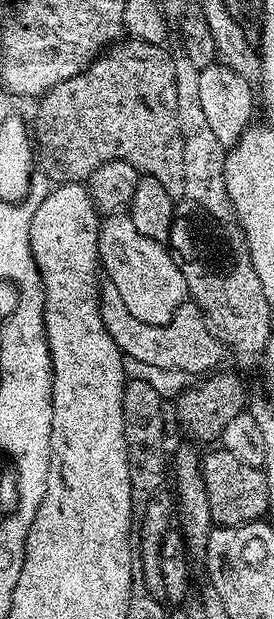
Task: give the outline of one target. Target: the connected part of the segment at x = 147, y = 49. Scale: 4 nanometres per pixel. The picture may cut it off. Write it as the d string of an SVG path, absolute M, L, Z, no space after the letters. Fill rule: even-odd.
M124 38L100 52L87 71L43 93L35 112L33 144L37 149L38 167L52 185L86 182L97 166L110 160L124 160L142 175L157 178L171 200L179 202L184 199L185 162L181 162L183 139L177 122L175 62L172 53L165 49L163 44Z

